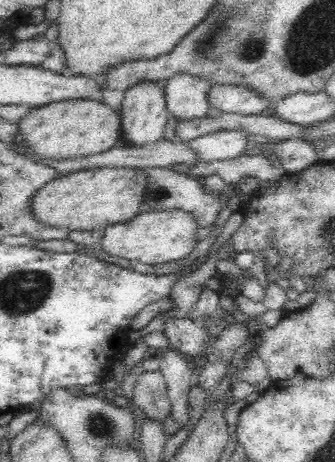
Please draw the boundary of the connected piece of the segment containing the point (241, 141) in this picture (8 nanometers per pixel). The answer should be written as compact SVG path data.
M244 129L219 130L188 141L188 145L196 151L200 161L226 160L236 158L236 156L240 156L245 152L246 144L251 144L248 140L248 135L248 131Z

